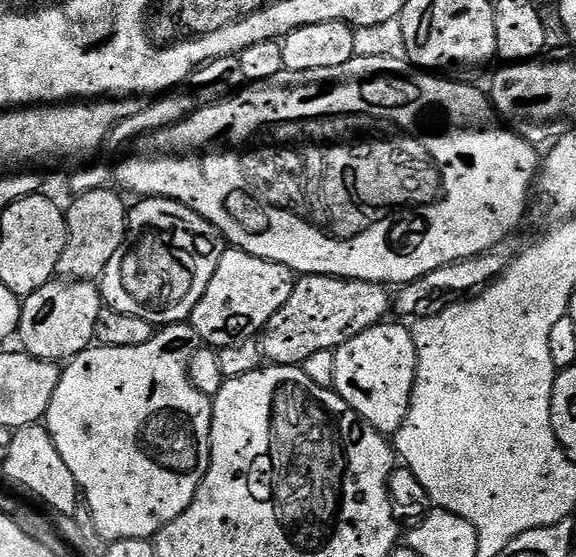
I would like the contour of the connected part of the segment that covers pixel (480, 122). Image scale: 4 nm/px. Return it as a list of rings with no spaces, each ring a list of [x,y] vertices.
[[[354,57],[335,68],[317,68],[311,72],[283,69],[264,82],[244,85],[242,90],[222,102],[200,105],[185,120],[139,139],[130,151],[132,154],[113,170],[113,182],[120,191],[139,194],[135,196],[168,198],[185,204],[216,226],[234,249],[261,256],[261,260],[285,264],[296,275],[325,274],[328,278],[378,282],[398,288],[437,268],[445,268],[445,264],[489,254],[508,241],[507,237],[518,228],[527,210],[527,197],[531,190],[533,194],[541,169],[541,154],[535,150],[538,149],[526,138],[520,138],[514,129],[504,128],[496,121],[490,97],[477,87],[450,82],[447,76],[424,72],[401,58]]]

